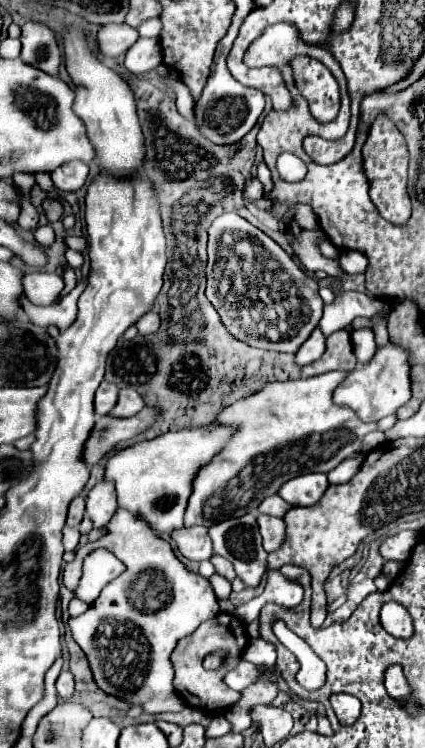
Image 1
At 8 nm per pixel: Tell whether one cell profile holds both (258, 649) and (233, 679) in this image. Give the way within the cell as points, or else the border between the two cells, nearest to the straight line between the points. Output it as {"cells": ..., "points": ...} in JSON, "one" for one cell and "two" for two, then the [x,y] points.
{"cells":"two","points":[[242,659],[248,660],[249,662],[252,662],[254,665],[259,665],[260,667],[276,667]]}

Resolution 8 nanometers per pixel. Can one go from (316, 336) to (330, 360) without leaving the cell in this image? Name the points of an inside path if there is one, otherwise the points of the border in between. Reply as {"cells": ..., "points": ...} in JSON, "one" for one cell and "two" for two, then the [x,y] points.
{"cells":"two","points":[[301,367],[312,364],[313,362],[315,362],[315,360],[321,358],[323,352],[325,352],[326,337]]}

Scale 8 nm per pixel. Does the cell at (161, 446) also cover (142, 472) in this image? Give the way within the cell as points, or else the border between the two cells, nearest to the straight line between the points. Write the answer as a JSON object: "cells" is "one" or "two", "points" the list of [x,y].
{"cells":"one","points":[[146,458]]}

